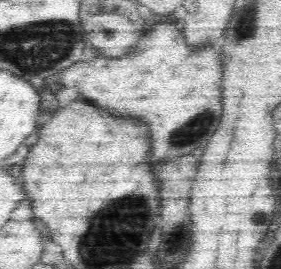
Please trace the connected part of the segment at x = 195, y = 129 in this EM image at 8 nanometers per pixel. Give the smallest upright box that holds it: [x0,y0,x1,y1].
[53,23,222,173]

